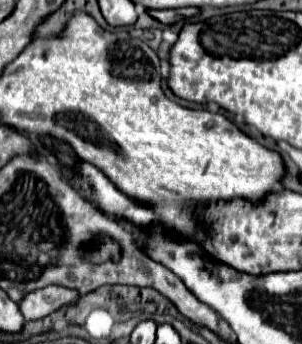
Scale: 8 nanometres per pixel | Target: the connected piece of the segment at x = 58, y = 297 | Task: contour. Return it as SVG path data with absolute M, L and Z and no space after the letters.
M47 285L43 289L35 289L35 291L27 293L19 301L19 309L27 321L41 319L41 317L49 315L51 311L59 309L61 305L73 303L77 297L79 297L79 293L73 289L67 289L61 285Z

